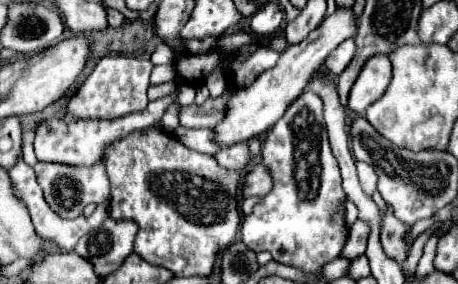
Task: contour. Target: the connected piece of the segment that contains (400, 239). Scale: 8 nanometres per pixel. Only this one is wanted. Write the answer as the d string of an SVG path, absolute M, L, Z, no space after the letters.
M387 210L387 216L385 216L383 228L381 228L381 246L383 246L383 252L391 260L395 260L399 264L405 262L407 252L411 248L411 244L407 240L409 232L411 232L411 226L405 224L405 222L401 222L401 220L397 220L393 216L393 212Z

